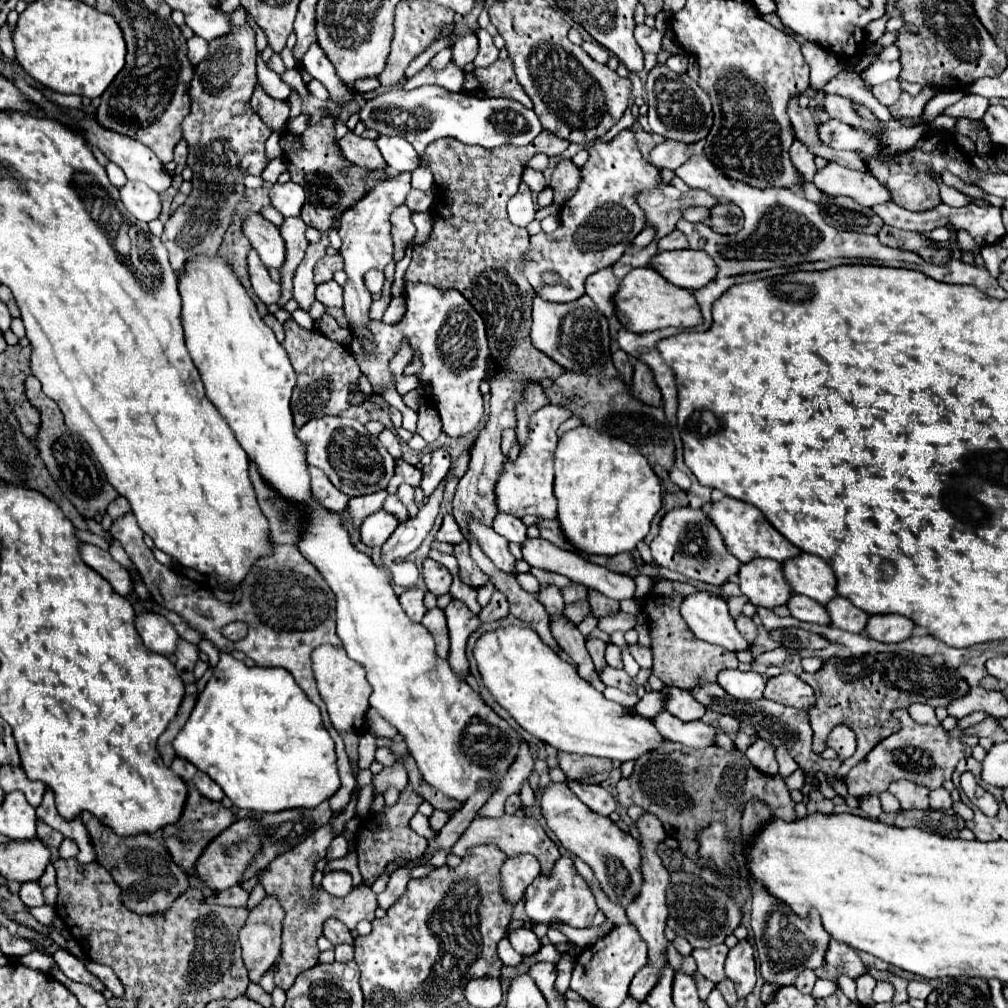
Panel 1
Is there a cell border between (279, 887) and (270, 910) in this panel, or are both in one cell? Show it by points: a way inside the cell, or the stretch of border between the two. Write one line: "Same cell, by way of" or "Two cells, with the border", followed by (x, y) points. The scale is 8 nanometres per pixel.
Two cells, with the border (268, 895), (274, 896), (278, 900), (280, 907), (282, 907), (282, 909), (285, 911), (285, 917), (283, 920), (283, 927), (281, 932), (281, 956)

